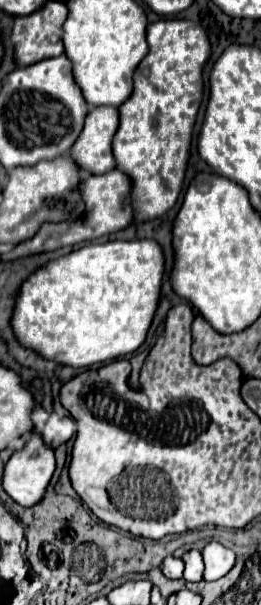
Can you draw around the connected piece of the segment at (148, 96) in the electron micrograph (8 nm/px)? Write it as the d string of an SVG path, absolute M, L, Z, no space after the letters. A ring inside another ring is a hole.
M159 20L155 24L149 24L147 42L149 54L143 58L135 72L135 90L131 98L119 106L121 122L113 138L113 156L117 160L117 170L125 172L133 180L133 208L137 222L163 216L175 206L181 194L191 156L193 126L203 102L203 68L211 56L209 34L203 26L191 20Z

